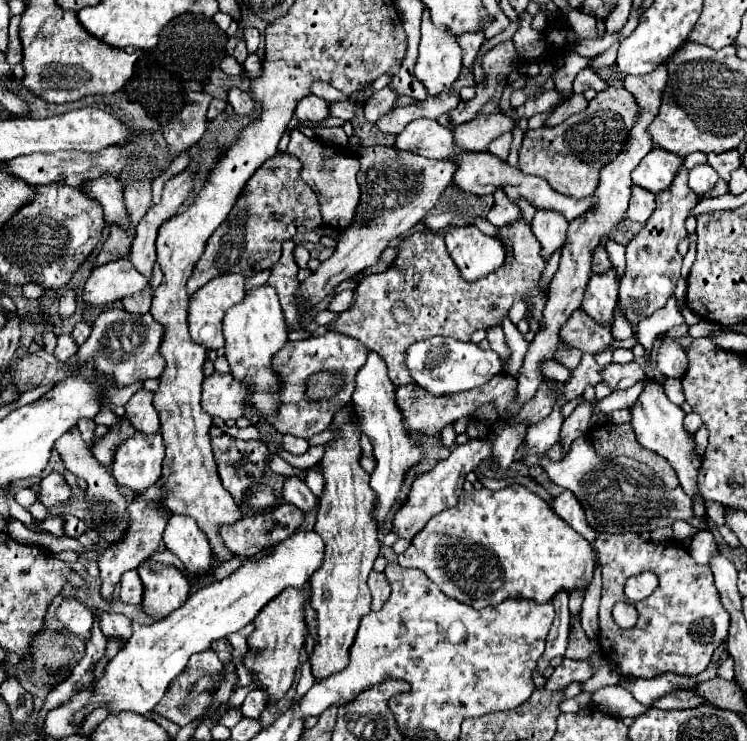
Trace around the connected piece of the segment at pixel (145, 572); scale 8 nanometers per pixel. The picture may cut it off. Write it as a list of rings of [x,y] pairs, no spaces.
[[[144,561],[138,567],[138,573],[144,583],[142,609],[154,621],[164,619],[164,615],[170,615],[172,611],[176,611],[176,607],[182,607],[184,599],[188,599],[188,579],[176,567],[162,563],[150,565],[148,561]]]

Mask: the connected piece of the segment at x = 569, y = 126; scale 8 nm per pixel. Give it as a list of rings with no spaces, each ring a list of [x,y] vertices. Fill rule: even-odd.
[[[610,85],[600,91],[580,115],[568,117],[562,125],[528,129],[520,147],[518,167],[528,175],[538,175],[548,181],[554,191],[582,199],[596,191],[600,169],[622,151],[628,131],[636,121],[636,101],[624,87]]]

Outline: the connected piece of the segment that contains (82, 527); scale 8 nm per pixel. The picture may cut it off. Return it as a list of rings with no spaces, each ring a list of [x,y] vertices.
[[[66,515],[66,527],[64,527],[64,535],[72,537],[72,539],[78,539],[82,533],[88,531],[88,525],[82,523],[80,519],[72,517],[72,515]]]

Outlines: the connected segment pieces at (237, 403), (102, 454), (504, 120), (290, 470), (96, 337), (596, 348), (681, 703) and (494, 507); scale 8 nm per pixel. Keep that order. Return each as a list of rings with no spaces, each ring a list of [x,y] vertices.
[[[212,373],[204,379],[202,407],[210,415],[216,415],[224,421],[244,417],[244,407],[252,403],[250,391],[244,383],[234,379],[230,373]]]
[[[122,417],[122,419],[120,419],[120,425],[116,425],[108,435],[96,439],[96,443],[94,443],[94,447],[92,447],[94,457],[96,457],[104,467],[108,467],[108,465],[112,463],[114,455],[116,455],[116,447],[120,447],[120,443],[122,443],[124,439],[130,439],[132,433],[136,433],[136,429],[128,423],[128,419]]]
[[[504,113],[478,115],[476,119],[454,127],[454,139],[458,145],[470,151],[486,151],[488,143],[506,131],[512,131],[514,121]]]
[[[273,454],[273,456],[269,458],[268,466],[274,473],[277,474],[287,476],[296,475],[302,480],[305,480],[307,476],[306,470],[303,472],[300,469],[294,468],[289,463],[284,461],[281,457],[279,457],[277,454]]]
[[[124,309],[102,311],[92,325],[90,339],[84,345],[80,345],[78,363],[84,365],[92,359],[94,367],[102,375],[112,377],[114,383],[118,383],[118,385],[130,385],[136,381],[146,381],[150,377],[158,379],[160,373],[164,371],[164,359],[158,353],[158,347],[162,341],[162,331],[164,331],[164,327],[150,313],[134,315]]]
[[[578,309],[560,329],[560,339],[566,341],[568,345],[580,349],[582,353],[596,355],[614,342],[612,324],[602,327],[582,309]]]
[[[680,691],[680,693],[668,693],[654,701],[652,707],[656,709],[690,709],[702,705],[704,699],[696,695],[696,691]]]
[[[510,485],[506,489],[500,489],[500,491],[490,491],[490,489],[480,489],[480,491],[472,491],[472,493],[462,493],[460,495],[460,501],[456,507],[452,509],[446,509],[438,515],[434,515],[428,525],[416,533],[416,537],[412,539],[410,547],[398,555],[398,563],[402,567],[408,567],[408,569],[420,569],[430,581],[434,581],[446,595],[458,599],[460,603],[464,605],[470,605],[474,609],[484,609],[484,607],[490,607],[490,605],[498,605],[502,603],[504,599],[516,599],[516,597],[524,597],[524,599],[532,599],[536,603],[550,603],[556,593],[560,591],[566,591],[566,593],[572,593],[576,589],[588,589],[588,585],[592,583],[592,577],[594,577],[594,569],[596,569],[596,551],[594,547],[582,537],[578,535],[568,523],[564,523],[552,509],[546,501],[542,501],[538,495],[534,495],[532,491],[528,491],[524,485]]]

